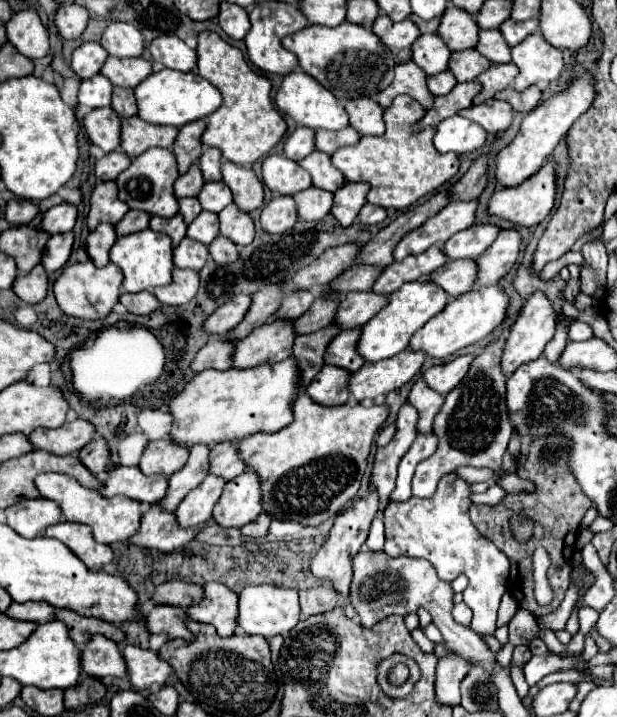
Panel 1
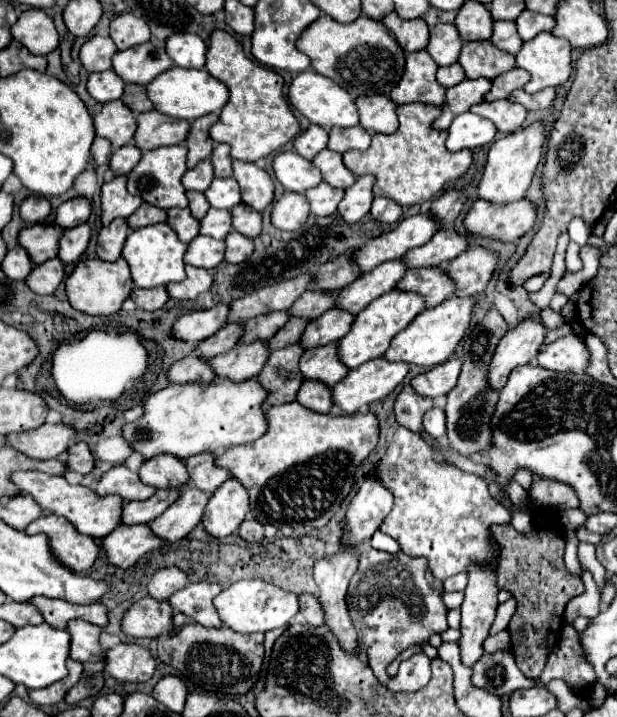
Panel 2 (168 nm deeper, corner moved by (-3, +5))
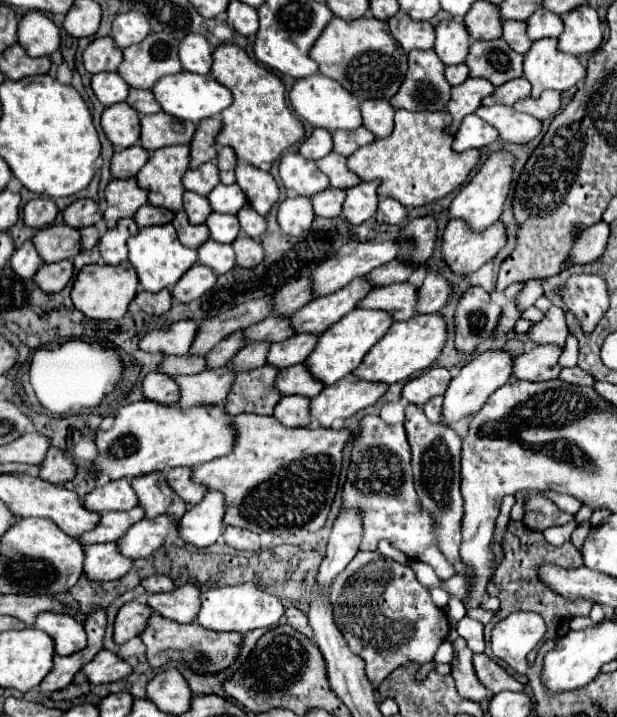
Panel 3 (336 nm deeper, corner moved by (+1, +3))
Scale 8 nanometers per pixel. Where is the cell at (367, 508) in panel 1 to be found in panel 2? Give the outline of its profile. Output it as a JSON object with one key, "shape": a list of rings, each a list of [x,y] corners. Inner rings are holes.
{"shape":[[[340,549],[340,553],[336,553],[330,561],[328,559],[322,559],[314,565],[314,581],[320,589],[318,593],[318,601],[324,609],[324,617],[326,617],[326,625],[332,629],[332,633],[338,637],[340,641],[340,647],[344,651],[360,651],[360,641],[358,641],[358,633],[356,629],[352,627],[352,621],[350,621],[350,615],[348,615],[348,607],[346,607],[346,589],[348,589],[348,583],[350,583],[350,577],[356,573],[358,569],[358,557],[354,551],[350,549]]]}

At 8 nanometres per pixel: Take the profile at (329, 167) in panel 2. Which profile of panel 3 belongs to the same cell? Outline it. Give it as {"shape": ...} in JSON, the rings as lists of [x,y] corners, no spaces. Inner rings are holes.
{"shape":[[[328,153],[326,157],[316,161],[318,169],[328,175],[330,185],[336,189],[346,189],[346,187],[354,187],[356,183],[360,183],[360,177],[354,175],[352,171],[348,171],[346,167],[346,157],[340,157],[336,153]]]}

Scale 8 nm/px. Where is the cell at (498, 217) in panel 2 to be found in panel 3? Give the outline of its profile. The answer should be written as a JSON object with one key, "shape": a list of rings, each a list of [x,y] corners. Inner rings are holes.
{"shape":[[[452,219],[444,231],[444,261],[458,275],[472,275],[484,263],[492,261],[498,255],[498,251],[506,245],[506,241],[508,241],[508,231],[502,221],[496,221],[484,231],[474,231],[464,219]]]}

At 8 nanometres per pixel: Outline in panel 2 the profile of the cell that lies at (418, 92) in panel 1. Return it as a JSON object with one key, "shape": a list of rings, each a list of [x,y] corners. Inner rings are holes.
{"shape":[[[428,51],[408,53],[406,71],[400,83],[390,93],[392,101],[396,105],[414,103],[414,101],[444,105],[446,89],[436,81],[436,71],[438,71],[438,65]]]}

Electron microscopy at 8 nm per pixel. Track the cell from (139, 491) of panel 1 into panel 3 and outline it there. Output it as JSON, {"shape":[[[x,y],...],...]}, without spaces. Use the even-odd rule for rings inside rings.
{"shape":[[[128,479],[106,481],[104,485],[98,485],[92,493],[84,497],[84,507],[96,513],[126,511],[136,505],[138,505],[138,497]]]}

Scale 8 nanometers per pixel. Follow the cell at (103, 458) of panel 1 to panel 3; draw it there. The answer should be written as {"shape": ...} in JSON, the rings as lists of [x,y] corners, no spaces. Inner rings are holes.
{"shape":[[[50,447],[48,449],[48,455],[42,463],[42,469],[40,469],[40,477],[44,481],[50,481],[50,483],[66,483],[70,479],[74,479],[78,473],[78,467],[74,463],[72,457],[68,457],[62,449],[58,447]]]}

